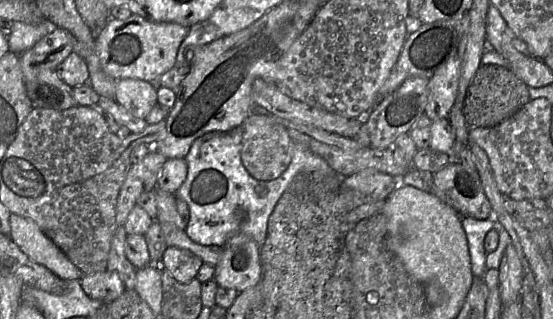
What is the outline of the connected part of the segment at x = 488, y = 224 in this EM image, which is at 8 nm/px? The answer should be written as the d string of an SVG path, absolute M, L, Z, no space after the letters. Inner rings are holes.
M461 216L461 224L467 237L471 271L474 276L482 276L487 270L484 238L498 224L494 218L478 220L468 216Z

